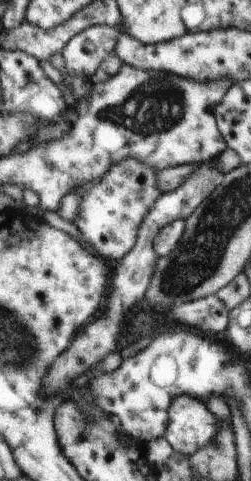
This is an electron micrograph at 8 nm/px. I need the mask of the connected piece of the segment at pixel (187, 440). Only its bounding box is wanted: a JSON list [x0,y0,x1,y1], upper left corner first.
[167,394,220,455]

